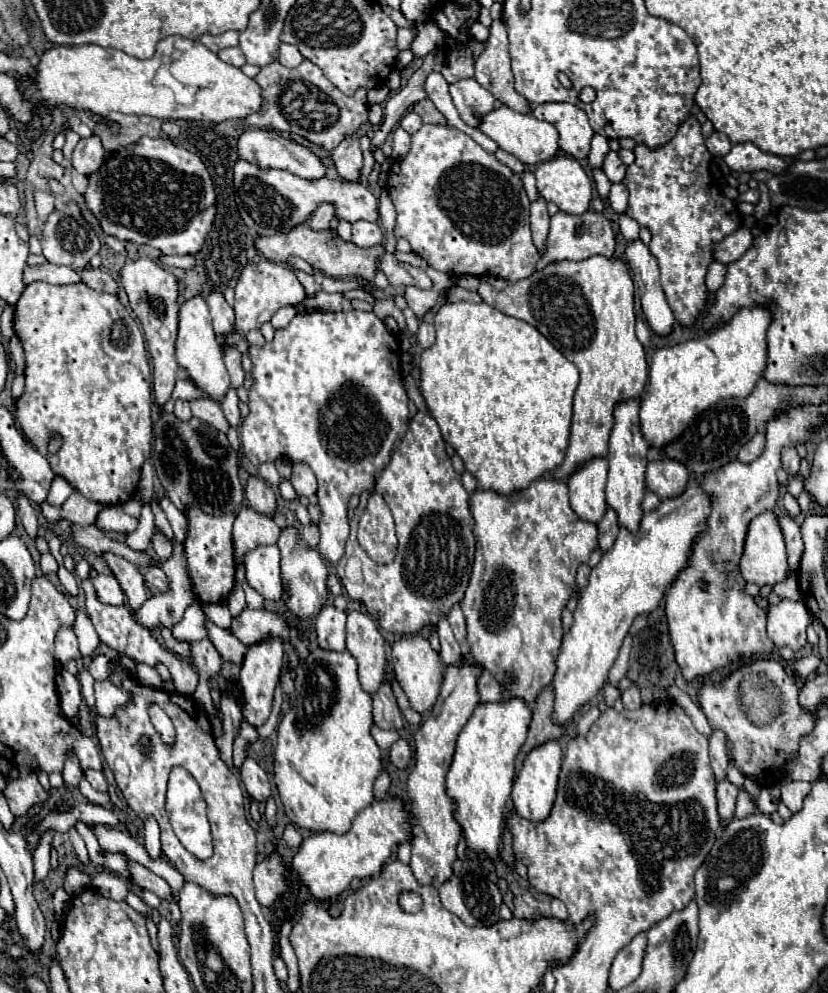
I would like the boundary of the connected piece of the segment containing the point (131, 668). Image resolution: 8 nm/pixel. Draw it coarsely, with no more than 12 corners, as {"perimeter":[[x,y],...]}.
{"perimeter":[[116,655],[116,669],[110,683],[122,685],[126,677],[136,677],[136,663],[126,655]]}

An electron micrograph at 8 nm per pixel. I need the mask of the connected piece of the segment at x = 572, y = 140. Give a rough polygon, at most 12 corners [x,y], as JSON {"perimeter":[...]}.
{"perimeter":[[542,103],[536,119],[552,123],[564,153],[588,157],[594,131],[582,109]]}

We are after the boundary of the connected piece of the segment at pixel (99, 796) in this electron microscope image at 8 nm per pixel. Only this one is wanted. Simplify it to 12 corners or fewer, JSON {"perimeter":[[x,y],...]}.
{"perimeter":[[84,777],[78,785],[80,793],[96,805],[110,803],[108,793],[96,791]]}

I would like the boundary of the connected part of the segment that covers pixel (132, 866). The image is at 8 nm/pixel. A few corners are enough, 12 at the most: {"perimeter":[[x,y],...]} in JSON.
{"perimeter":[[128,859],[130,883],[160,899],[172,899],[170,887],[140,863]]}

